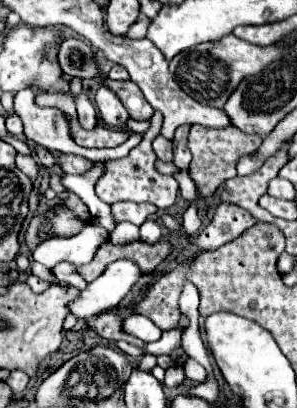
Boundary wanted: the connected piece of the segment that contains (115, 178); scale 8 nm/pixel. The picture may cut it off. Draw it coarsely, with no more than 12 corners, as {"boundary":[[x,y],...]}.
{"boundary":[[161,113],[127,158],[107,162],[97,196],[169,208],[179,192],[155,170]]}

